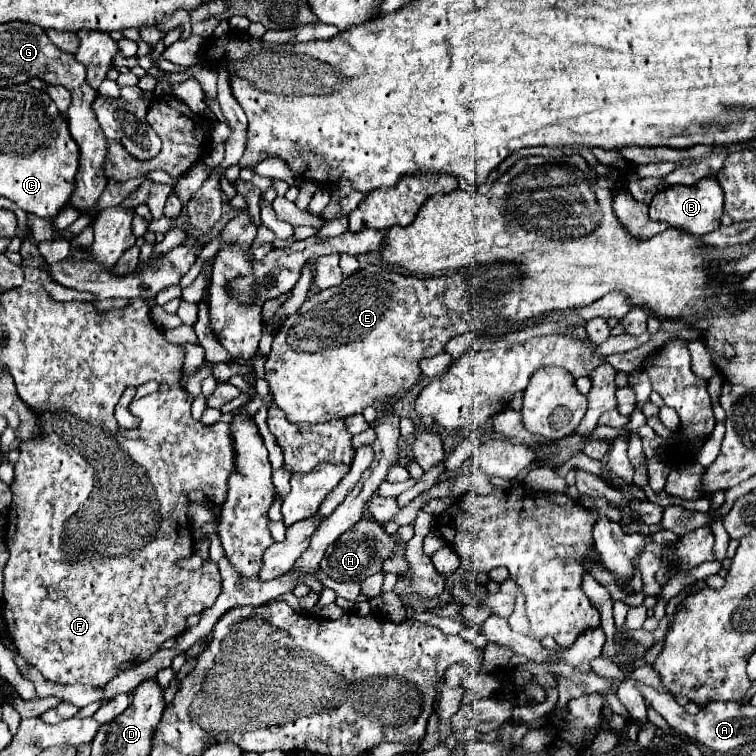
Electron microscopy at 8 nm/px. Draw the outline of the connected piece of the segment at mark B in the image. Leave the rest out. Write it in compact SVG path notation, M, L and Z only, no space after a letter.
M714 178L698 180L692 186L670 186L664 192L658 192L650 202L650 218L668 222L672 228L680 228L682 232L692 232L692 236L702 236L720 226L724 206L724 192Z

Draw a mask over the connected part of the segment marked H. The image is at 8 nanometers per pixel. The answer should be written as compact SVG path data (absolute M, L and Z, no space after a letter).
M364 516L358 524L346 530L334 544L330 544L320 562L320 570L336 582L362 582L366 576L374 576L382 572L384 560L392 558L398 550L398 538L388 534L384 526L380 526L370 516Z

